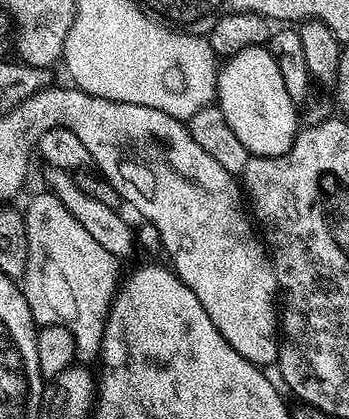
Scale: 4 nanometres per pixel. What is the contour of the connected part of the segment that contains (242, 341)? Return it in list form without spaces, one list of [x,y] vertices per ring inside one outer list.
[[[50,85],[38,90],[39,94],[47,95],[45,132],[64,127],[78,137],[81,145],[89,149],[94,170],[117,189],[124,204],[128,203],[143,221],[157,229],[161,248],[171,258],[171,270],[182,283],[193,289],[193,293],[197,293],[197,301],[205,305],[205,313],[209,313],[209,321],[217,325],[221,337],[225,337],[245,361],[264,369],[272,366],[278,360],[281,342],[275,268],[271,265],[264,240],[257,234],[245,210],[245,195],[236,176],[221,169],[221,164],[213,161],[213,157],[193,141],[184,120],[169,117],[169,113],[161,113],[161,109],[149,109],[149,105],[109,101],[74,86],[66,86]]]

